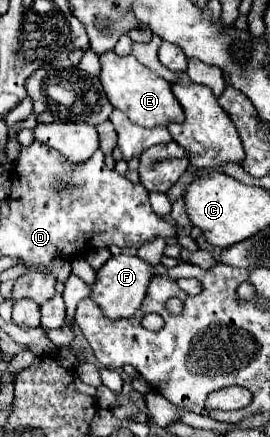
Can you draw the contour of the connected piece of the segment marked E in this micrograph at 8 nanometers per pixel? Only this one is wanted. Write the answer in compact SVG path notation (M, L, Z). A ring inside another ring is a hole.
M109 50L109 52L103 52L99 60L101 60L99 80L105 88L109 102L117 110L125 112L131 122L145 126L145 128L151 128L155 124L183 122L183 108L177 104L177 98L171 92L171 84L159 78L147 66L143 66L133 54L117 56L113 50Z

